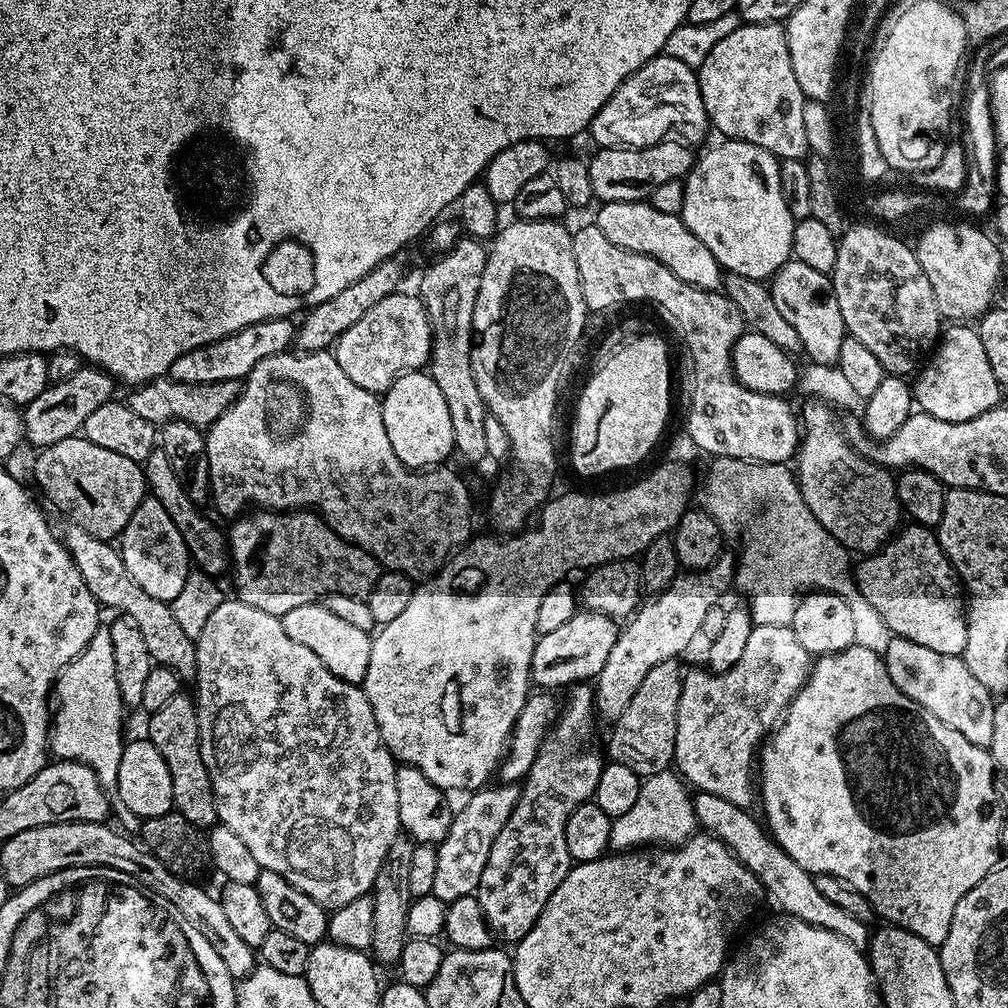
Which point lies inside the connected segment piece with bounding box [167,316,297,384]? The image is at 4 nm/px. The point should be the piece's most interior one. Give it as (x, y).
(232, 357)

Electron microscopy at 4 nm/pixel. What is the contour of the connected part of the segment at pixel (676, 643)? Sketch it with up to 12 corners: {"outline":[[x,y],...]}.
{"outline":[[735,555],[677,574],[621,627],[594,678],[618,719],[658,662],[683,657],[736,579]]}

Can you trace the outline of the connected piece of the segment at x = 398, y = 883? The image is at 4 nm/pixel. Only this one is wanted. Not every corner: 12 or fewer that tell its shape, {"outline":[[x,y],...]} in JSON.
{"outline":[[398,834],[372,883],[377,965],[399,965],[409,939],[417,842]]}

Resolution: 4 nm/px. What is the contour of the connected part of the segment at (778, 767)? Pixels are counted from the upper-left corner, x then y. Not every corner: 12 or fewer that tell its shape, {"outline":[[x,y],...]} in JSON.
{"outline":[[883,655],[758,749],[802,870],[939,946],[1002,856],[989,749]]}

